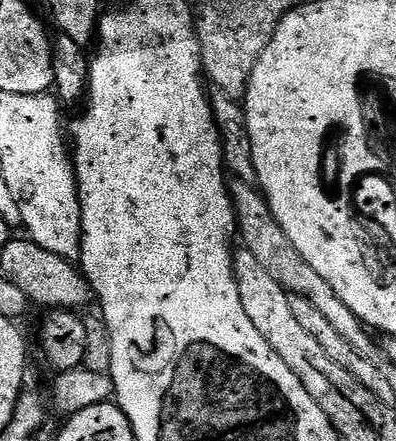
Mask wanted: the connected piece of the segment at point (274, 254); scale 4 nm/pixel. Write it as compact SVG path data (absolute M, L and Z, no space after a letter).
M235 180L229 186L229 195L233 202L233 213L236 218L236 233L242 236L241 244L252 255L256 255L256 263L259 269L272 279L276 279L276 283L280 283L280 287L286 290L287 294L303 297L305 304L309 308L315 309L336 329L336 335L340 335L340 339L348 342L357 353L368 361L374 361L379 356L379 348L374 345L370 339L367 326L363 325L362 320L344 304L336 295L336 291L332 291L332 287L324 279L319 276L314 277L313 273L303 268L302 262L298 261L297 254L292 254L289 245L279 236L278 229L274 228L270 209L267 208L265 198L249 184Z

